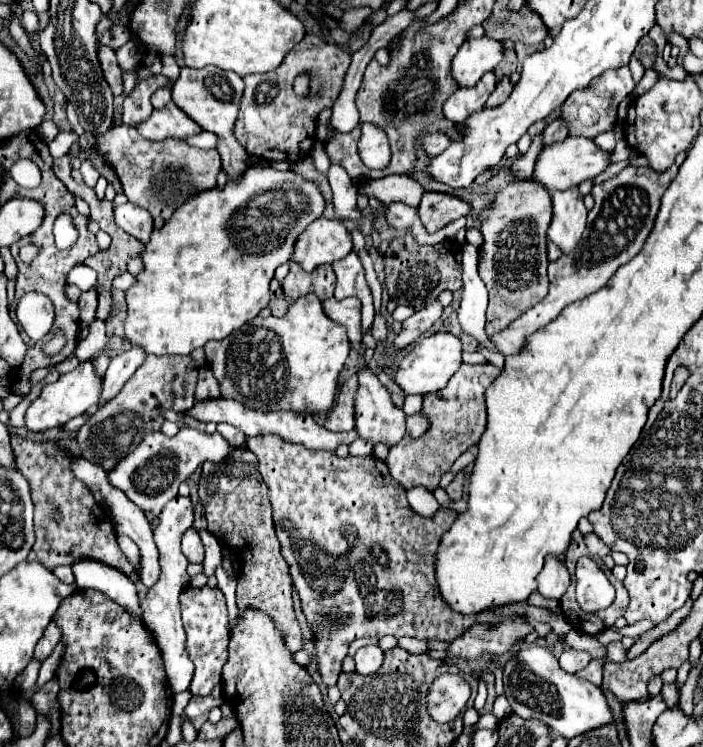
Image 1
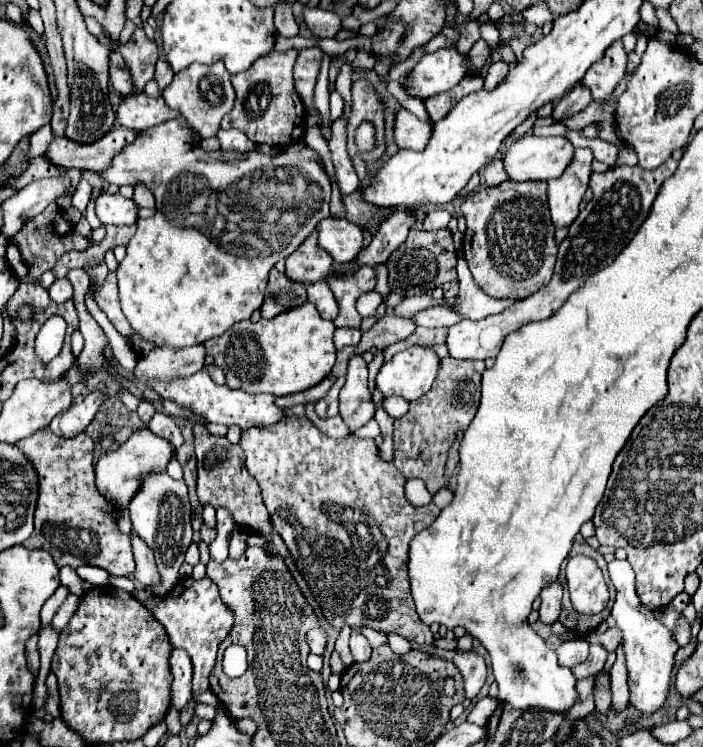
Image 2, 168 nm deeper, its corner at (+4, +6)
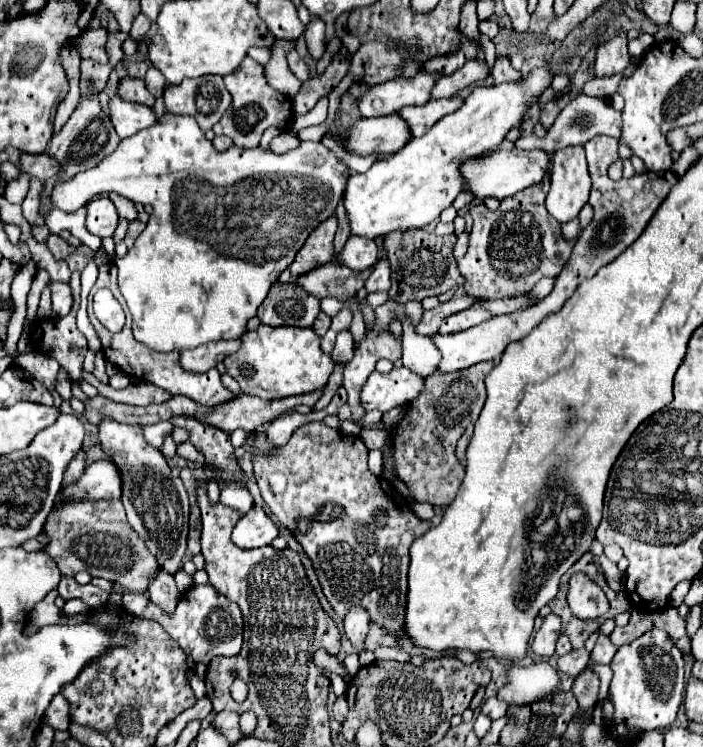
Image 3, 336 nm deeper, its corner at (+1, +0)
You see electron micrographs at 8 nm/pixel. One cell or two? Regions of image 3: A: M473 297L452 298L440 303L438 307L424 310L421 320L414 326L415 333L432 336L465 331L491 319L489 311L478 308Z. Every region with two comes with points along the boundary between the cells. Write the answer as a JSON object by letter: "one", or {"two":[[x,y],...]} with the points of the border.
{"A":{"two":[[473,306],[450,314],[438,326],[438,332]]}}

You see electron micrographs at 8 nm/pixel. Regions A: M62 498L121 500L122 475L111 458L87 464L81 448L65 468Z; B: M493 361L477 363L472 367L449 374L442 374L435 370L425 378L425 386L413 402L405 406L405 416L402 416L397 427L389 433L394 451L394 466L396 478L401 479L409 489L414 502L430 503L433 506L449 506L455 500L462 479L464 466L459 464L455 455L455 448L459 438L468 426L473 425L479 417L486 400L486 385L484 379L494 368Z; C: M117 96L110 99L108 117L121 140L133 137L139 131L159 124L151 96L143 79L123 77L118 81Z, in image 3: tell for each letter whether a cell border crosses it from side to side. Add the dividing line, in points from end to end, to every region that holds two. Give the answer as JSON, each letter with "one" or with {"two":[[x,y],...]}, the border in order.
{"A":{"two":[[87,464],[84,472],[76,481],[63,489]]},"B":"one","C":{"two":[[117,96],[128,101],[141,102],[152,108]]}}

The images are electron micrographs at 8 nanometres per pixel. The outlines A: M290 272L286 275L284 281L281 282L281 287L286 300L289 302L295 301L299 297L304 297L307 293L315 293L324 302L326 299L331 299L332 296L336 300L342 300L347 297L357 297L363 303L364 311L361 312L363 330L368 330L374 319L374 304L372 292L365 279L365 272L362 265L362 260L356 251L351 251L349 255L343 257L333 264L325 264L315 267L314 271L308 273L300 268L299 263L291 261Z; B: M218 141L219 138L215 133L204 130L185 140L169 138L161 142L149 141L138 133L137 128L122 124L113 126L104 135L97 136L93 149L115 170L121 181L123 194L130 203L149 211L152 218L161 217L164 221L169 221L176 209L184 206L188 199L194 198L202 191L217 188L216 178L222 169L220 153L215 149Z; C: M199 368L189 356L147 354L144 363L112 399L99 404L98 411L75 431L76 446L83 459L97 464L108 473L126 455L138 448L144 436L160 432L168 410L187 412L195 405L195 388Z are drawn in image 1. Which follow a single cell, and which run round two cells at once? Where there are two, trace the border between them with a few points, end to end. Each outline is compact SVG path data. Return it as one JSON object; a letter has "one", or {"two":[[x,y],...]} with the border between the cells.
{"A":{"two":[[331,264],[335,277],[333,296]]},"B":{"two":[[184,140],[193,146],[214,148]]},"C":"one"}

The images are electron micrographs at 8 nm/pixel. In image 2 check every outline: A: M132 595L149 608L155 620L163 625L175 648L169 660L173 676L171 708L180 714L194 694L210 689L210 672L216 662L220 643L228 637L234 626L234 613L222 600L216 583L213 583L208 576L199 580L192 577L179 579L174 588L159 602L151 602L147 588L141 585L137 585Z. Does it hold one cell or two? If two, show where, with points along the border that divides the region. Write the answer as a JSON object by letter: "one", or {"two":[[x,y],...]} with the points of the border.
{"A":{"two":[[175,648],[181,648],[191,661],[191,688],[193,694]]}}

